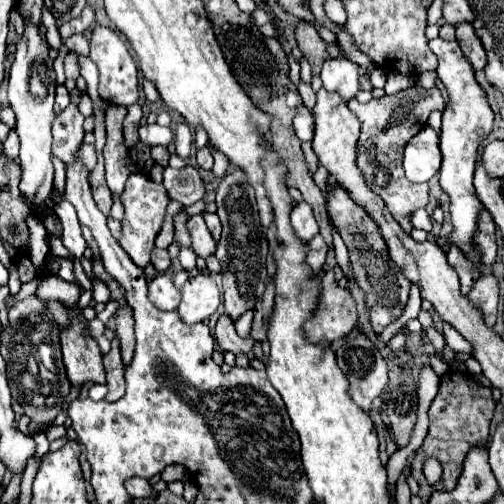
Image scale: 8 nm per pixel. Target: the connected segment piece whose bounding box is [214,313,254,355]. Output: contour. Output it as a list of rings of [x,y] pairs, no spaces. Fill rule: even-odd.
[[[226,313],[218,319],[214,337],[216,337],[218,345],[220,345],[224,351],[252,355],[252,345],[254,345],[254,341],[252,341],[250,337],[248,337],[248,339],[238,337],[238,333],[236,333],[236,329],[234,329],[234,321],[232,321]]]

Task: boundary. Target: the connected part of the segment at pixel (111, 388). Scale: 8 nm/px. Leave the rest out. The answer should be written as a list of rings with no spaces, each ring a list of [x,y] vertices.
[[[114,339],[112,341],[112,349],[104,355],[104,369],[106,369],[106,401],[118,401],[124,391],[126,391],[126,383],[124,383],[124,365],[122,365],[122,357],[120,357],[120,345]]]

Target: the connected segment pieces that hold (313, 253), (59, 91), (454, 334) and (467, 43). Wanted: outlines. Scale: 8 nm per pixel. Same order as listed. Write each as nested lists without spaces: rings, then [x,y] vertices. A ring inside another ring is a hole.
[[[314,235],[314,239],[310,239],[310,251],[308,251],[308,255],[306,255],[306,263],[312,267],[314,273],[320,273],[320,271],[322,271],[326,253],[328,253],[326,241],[324,241],[320,235]]]
[[[58,85],[58,87],[56,87],[56,105],[54,105],[54,111],[60,113],[64,107],[68,107],[68,103],[70,103],[70,93],[68,93],[68,89],[66,89],[64,85]]]
[[[444,323],[444,339],[452,351],[464,351],[466,355],[472,355],[472,345],[450,323]]]
[[[460,23],[456,27],[456,39],[464,51],[464,55],[468,57],[468,61],[472,63],[472,67],[476,71],[484,71],[486,63],[488,63],[488,57],[486,57],[486,51],[482,47],[482,41],[478,39],[474,27],[470,23]]]

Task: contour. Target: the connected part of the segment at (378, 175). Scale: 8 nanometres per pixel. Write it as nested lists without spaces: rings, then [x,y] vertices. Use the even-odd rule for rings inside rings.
[[[414,85],[396,95],[384,95],[380,99],[372,99],[366,105],[358,103],[356,99],[350,99],[348,107],[362,123],[362,135],[358,141],[358,163],[364,173],[364,179],[368,187],[384,199],[386,207],[396,217],[396,221],[400,221],[404,231],[410,233],[412,213],[428,205],[428,185],[414,185],[406,179],[402,169],[402,153],[406,143],[420,129],[424,129],[428,115],[436,109],[444,111],[444,99],[436,87],[424,89],[420,85]]]

